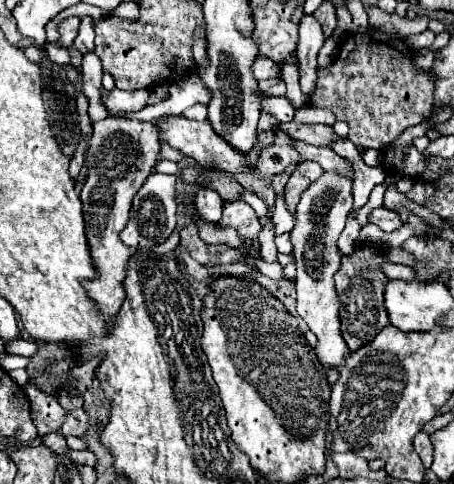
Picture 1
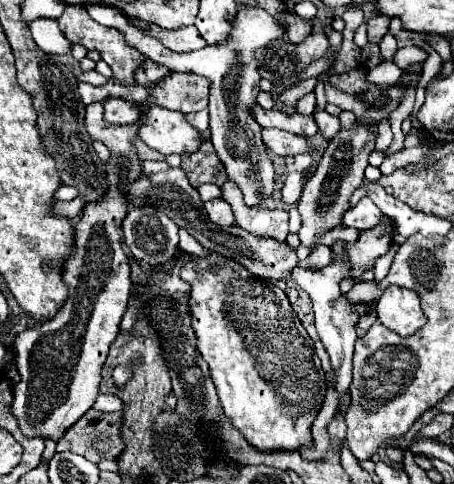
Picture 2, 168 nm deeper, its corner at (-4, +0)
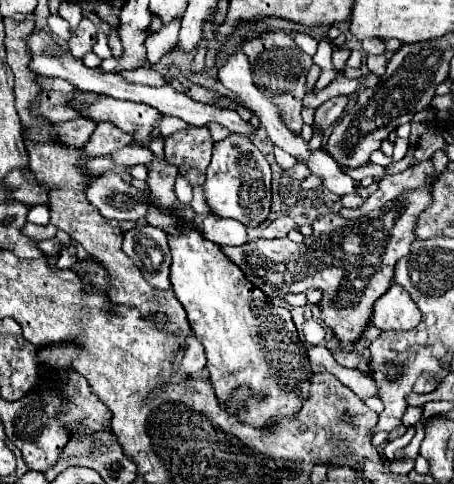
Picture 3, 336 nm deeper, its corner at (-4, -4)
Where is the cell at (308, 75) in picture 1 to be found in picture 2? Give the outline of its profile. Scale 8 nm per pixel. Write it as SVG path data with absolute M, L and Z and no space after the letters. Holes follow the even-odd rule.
M314 112L316 124L320 128L320 132L326 136L326 140L332 140L332 136L340 130L340 120L336 116L330 116L328 112Z

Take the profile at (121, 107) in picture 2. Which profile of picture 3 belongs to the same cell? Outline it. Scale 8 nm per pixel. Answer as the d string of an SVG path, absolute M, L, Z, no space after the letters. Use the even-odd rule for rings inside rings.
M100 122L94 130L94 134L90 136L88 144L84 146L86 154L90 156L106 156L106 154L112 154L124 146L128 146L132 140L130 140L130 134L122 132L120 128L116 128L114 124L110 122Z

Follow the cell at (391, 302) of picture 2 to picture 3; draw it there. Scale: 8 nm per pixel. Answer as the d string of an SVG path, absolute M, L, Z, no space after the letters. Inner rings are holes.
M396 282L374 304L374 324L380 330L412 330L420 324L422 314L410 294Z

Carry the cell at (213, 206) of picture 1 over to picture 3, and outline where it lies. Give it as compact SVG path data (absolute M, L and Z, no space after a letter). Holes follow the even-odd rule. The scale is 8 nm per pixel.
M206 216L202 222L202 234L206 240L220 246L238 246L248 240L246 226L234 218Z

